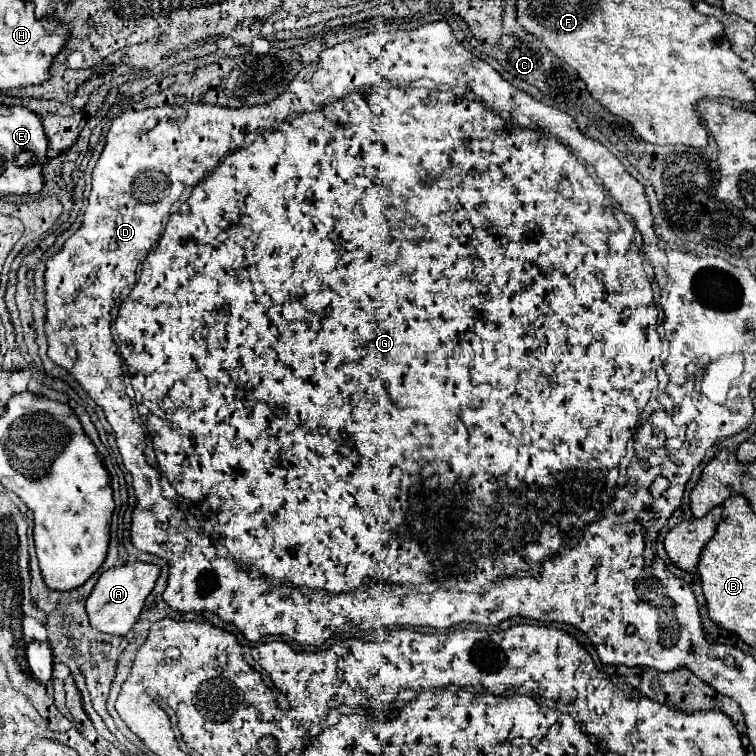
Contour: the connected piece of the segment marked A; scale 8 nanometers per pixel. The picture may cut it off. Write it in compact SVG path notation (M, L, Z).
M128 562L122 566L114 566L100 574L92 594L86 600L86 612L90 616L90 626L98 632L106 632L112 636L126 636L138 622L146 596L152 592L160 568L144 562Z

